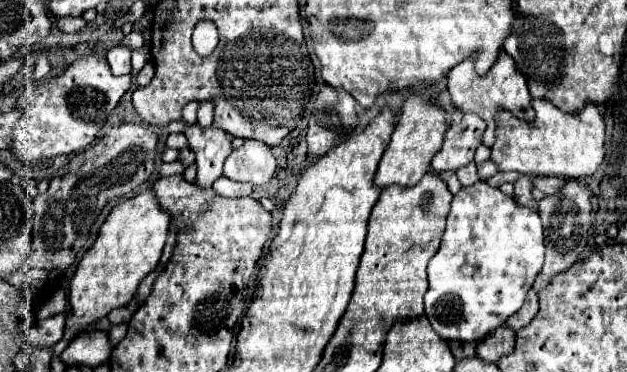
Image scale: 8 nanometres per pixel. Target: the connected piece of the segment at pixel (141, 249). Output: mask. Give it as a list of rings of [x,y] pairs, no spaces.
[[[146,189],[130,199],[118,203],[104,225],[100,227],[98,239],[94,245],[82,255],[76,273],[70,281],[70,317],[66,319],[64,337],[52,347],[54,355],[60,355],[68,343],[78,337],[88,325],[106,317],[112,309],[126,307],[140,285],[140,281],[156,269],[162,257],[162,247],[166,243],[170,227],[170,215],[160,209],[158,199],[152,189]]]

